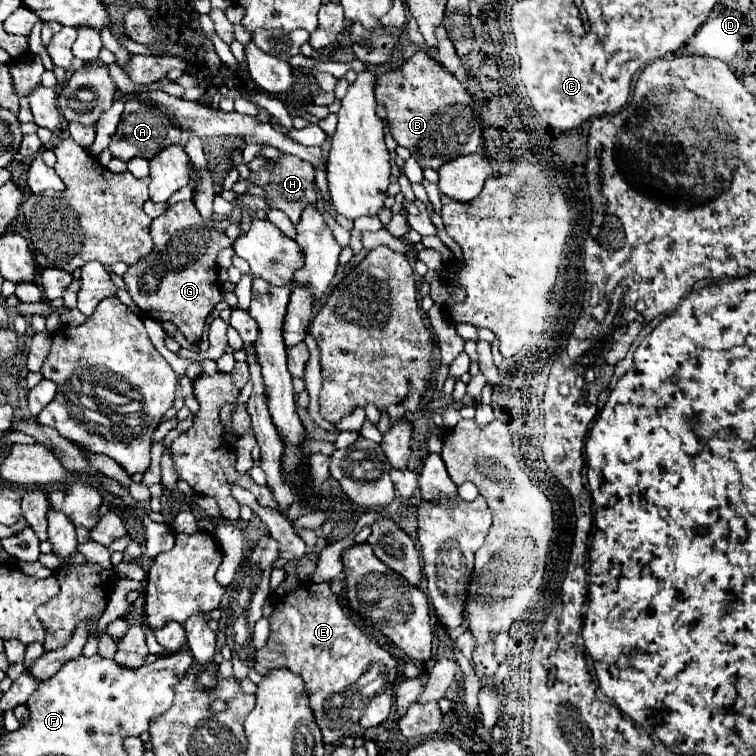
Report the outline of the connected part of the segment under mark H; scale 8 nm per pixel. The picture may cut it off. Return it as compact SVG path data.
M284 154L280 160L276 160L278 168L274 172L266 172L264 166L258 170L258 172L252 172L250 174L250 182L262 186L266 190L266 196L268 196L268 204L270 208L280 208L282 212L288 214L288 218L298 224L300 222L300 216L302 216L302 210L308 206L308 204L316 204L318 202L318 192L316 192L316 184L314 184L314 166L302 158L296 158L296 156L290 156L290 154Z

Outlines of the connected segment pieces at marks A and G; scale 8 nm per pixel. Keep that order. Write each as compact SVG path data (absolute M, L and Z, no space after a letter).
M126 100L126 108L122 114L122 120L118 124L116 136L112 136L110 142L110 152L114 158L118 160L132 160L134 156L142 156L146 160L152 160L160 150L164 150L170 144L186 144L188 136L184 130L180 130L166 114L160 114L158 110L154 110L154 106L146 106L140 104L138 100Z
M192 200L178 202L152 220L150 236L154 240L154 250L128 266L128 272L122 276L126 290L146 316L156 322L172 322L190 344L196 344L202 340L208 314L222 300L216 254L232 246L232 242L224 232L204 224Z

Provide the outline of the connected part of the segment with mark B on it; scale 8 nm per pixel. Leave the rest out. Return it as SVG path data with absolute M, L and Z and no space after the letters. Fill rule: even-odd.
M424 50L378 74L376 100L384 104L394 140L408 148L422 168L438 170L458 156L478 152L482 146L482 126L472 94Z

